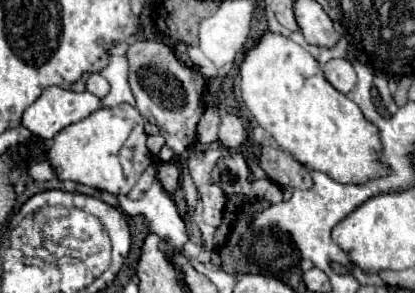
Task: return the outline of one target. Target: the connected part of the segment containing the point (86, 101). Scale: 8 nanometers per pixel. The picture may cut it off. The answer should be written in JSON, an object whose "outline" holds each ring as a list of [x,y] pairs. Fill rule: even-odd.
{"outline":[[[49,86],[41,92],[35,104],[23,114],[23,126],[41,138],[53,138],[65,126],[83,120],[91,112],[99,110],[101,102],[91,92],[73,92],[57,86]]]}

